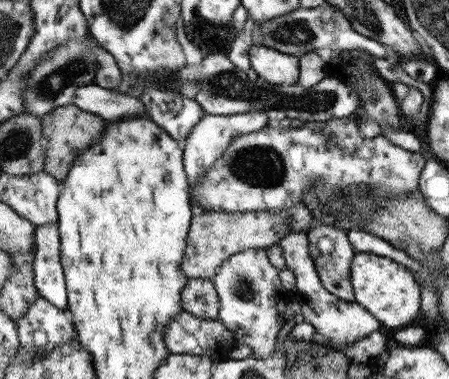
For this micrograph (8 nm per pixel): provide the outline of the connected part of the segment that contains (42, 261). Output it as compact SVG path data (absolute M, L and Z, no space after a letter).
M59 223L35 227L35 283L39 295L58 306L67 309L67 287L60 259Z

